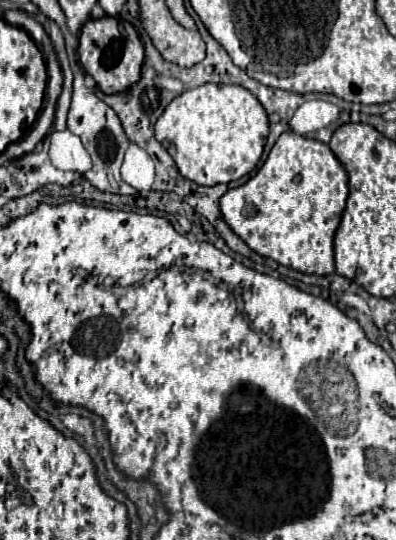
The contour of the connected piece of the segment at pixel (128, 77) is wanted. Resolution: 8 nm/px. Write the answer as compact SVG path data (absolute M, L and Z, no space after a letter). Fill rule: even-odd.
M104 17L104 19L88 19L80 31L80 65L84 71L96 81L98 89L106 95L122 93L134 87L140 79L142 63L144 63L144 47L138 39L136 29L122 19Z

